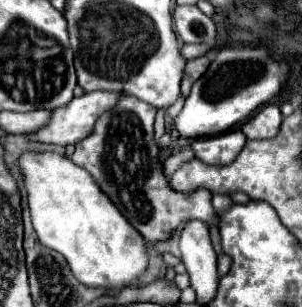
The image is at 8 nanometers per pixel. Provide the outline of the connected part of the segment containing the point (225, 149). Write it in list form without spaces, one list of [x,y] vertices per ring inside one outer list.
[[[240,129],[226,131],[214,137],[204,137],[196,139],[190,147],[196,153],[198,159],[202,159],[208,165],[226,165],[234,161],[238,151],[244,147],[246,137],[242,135]]]

